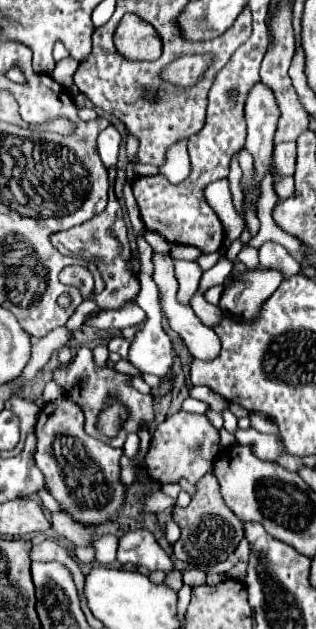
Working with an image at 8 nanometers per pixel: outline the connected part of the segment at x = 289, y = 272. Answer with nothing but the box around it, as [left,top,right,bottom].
[260,242,300,278]

